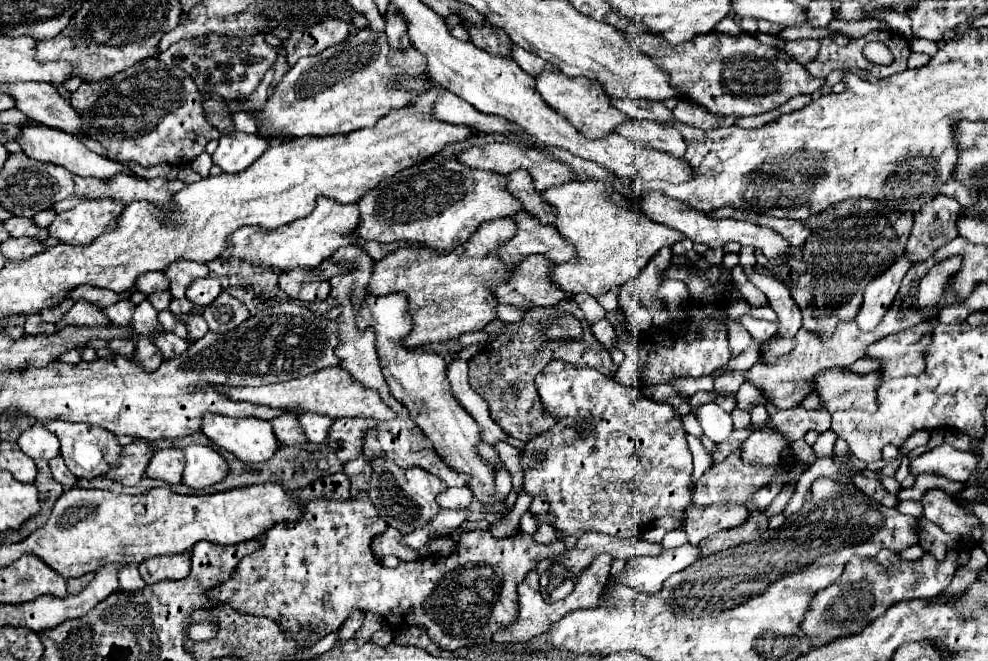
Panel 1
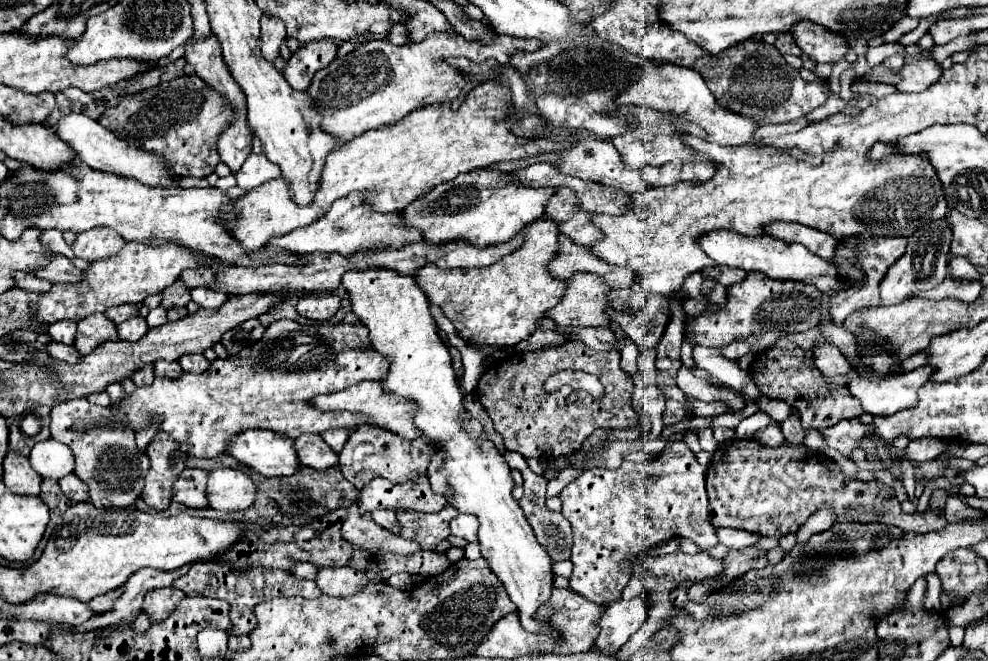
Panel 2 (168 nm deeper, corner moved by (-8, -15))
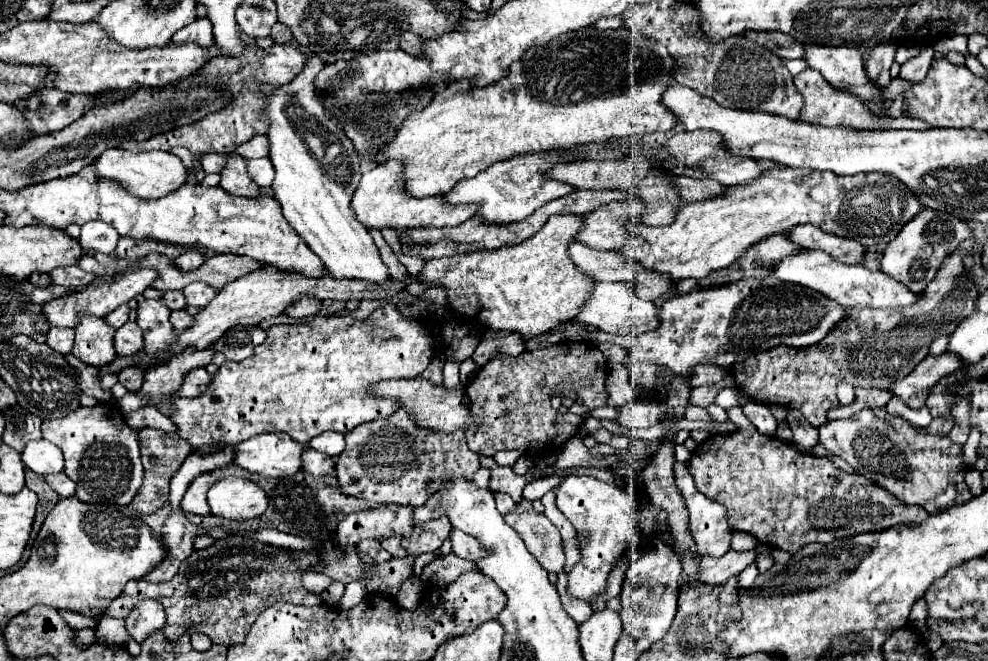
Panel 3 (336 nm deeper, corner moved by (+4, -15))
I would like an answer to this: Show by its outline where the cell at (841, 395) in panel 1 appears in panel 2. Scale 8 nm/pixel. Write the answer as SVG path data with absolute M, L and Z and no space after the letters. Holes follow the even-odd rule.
M917 367L899 377L861 379L855 377L847 387L861 401L863 413L893 415L917 403L917 389L929 379L933 367Z

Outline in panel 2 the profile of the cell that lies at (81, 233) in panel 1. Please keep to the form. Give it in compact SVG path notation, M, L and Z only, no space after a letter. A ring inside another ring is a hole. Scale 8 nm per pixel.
M91 229L91 231L79 233L71 247L75 251L75 257L87 259L87 261L101 261L117 255L123 245L125 245L123 237L117 235L115 231Z

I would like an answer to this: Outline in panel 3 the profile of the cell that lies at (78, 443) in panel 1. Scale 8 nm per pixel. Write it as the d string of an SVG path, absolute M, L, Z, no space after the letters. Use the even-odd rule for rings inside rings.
M99 403L95 407L79 407L65 419L43 421L43 437L55 443L65 455L65 475L77 483L77 497L83 503L115 503L129 505L143 481L143 465L139 455L137 431L125 423L125 417L117 405Z

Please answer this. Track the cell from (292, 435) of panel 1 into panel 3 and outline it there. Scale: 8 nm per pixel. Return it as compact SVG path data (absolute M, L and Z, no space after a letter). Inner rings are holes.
M307 447L303 453L303 471L309 471L313 475L329 475L335 471L335 461L333 457Z

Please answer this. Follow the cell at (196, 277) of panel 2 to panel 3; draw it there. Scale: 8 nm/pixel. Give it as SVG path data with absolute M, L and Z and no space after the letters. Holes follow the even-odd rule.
M185 251L183 255L179 255L175 259L175 265L181 271L193 271L193 269L201 267L201 263L205 263L205 255L201 255L199 251Z

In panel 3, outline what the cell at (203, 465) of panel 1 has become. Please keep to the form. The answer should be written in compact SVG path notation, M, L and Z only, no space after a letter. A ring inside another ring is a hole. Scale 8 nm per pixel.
M225 477L209 489L209 507L217 517L249 521L265 513L267 495L257 483L249 479Z

